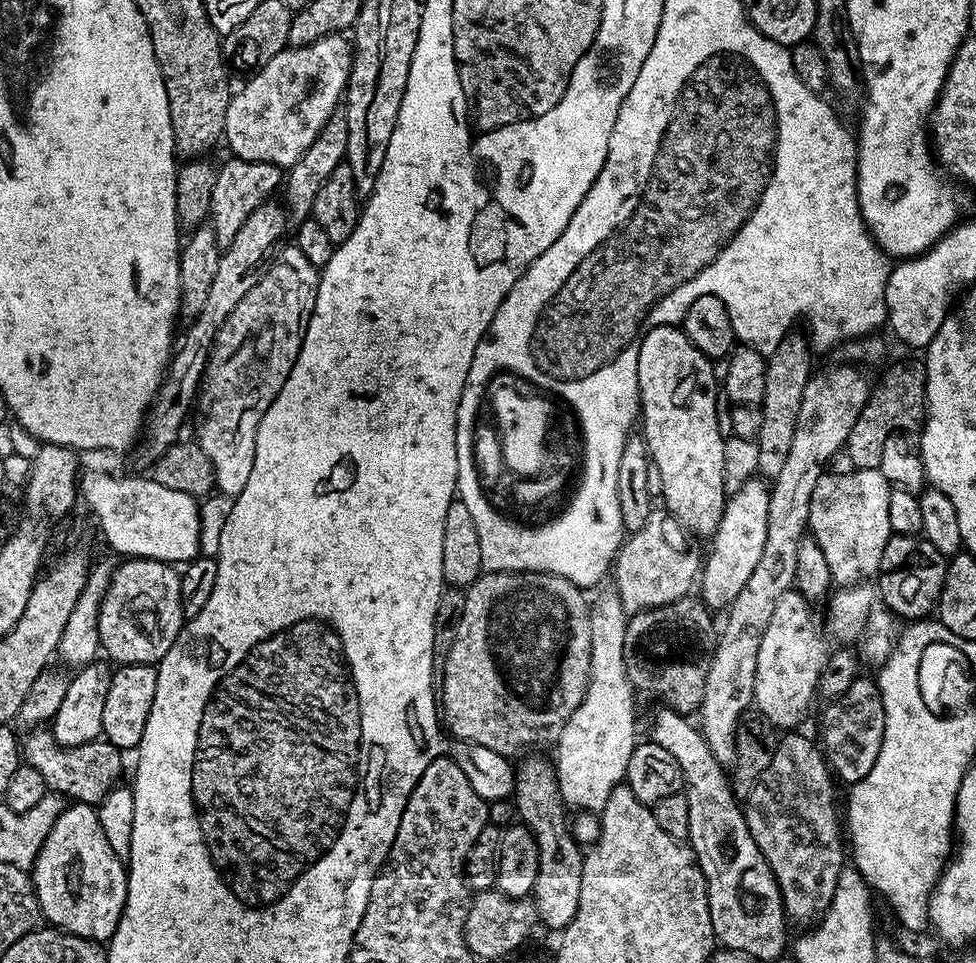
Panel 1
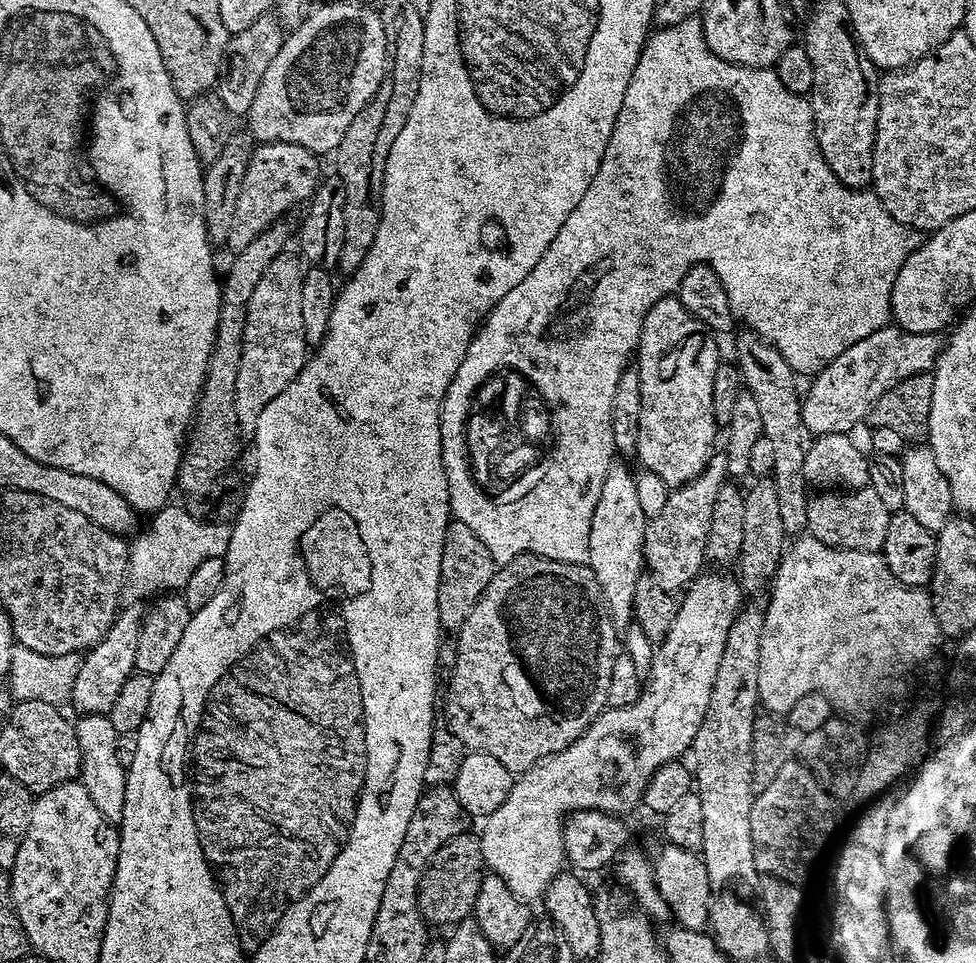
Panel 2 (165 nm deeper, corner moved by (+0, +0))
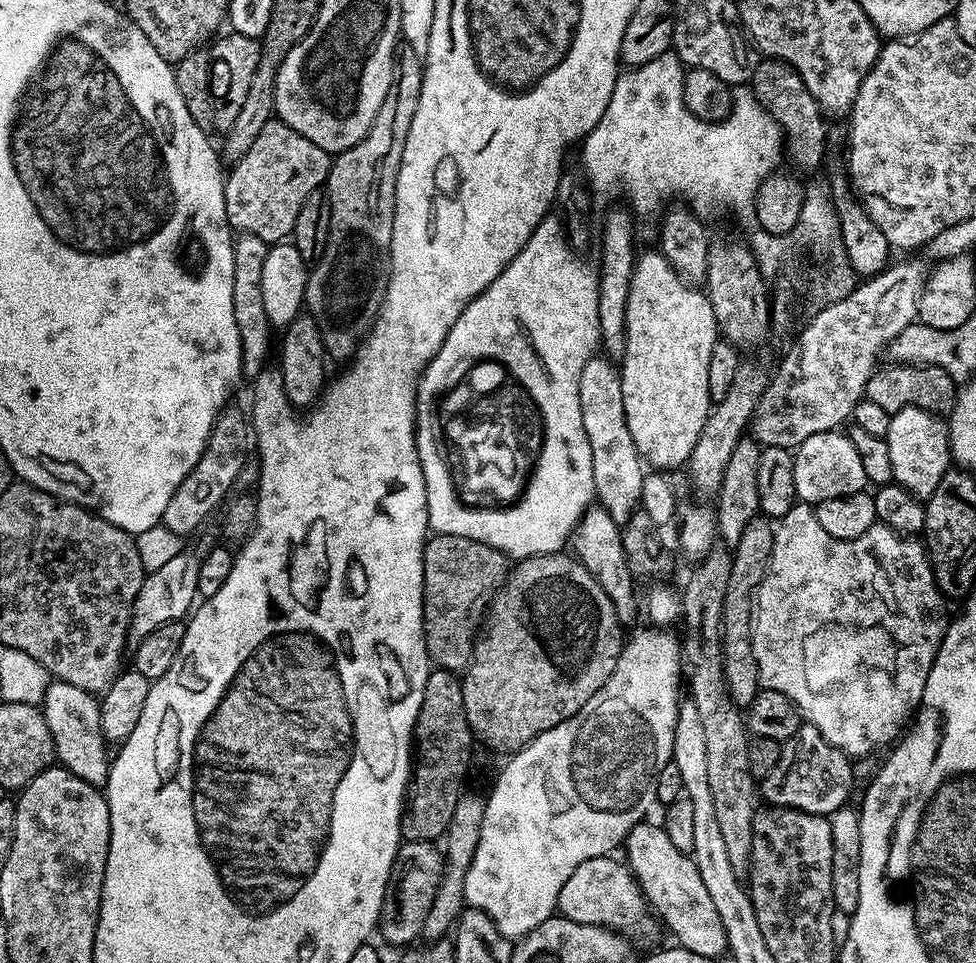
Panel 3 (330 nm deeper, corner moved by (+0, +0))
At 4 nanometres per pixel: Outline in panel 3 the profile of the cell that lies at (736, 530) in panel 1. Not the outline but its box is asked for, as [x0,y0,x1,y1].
[464,626,682,938]

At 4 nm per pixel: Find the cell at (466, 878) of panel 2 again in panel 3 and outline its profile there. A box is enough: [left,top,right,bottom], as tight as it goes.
[378,840,444,945]

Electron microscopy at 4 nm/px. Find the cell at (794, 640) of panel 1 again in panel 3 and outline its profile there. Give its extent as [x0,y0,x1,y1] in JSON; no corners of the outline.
[752,502,950,758]

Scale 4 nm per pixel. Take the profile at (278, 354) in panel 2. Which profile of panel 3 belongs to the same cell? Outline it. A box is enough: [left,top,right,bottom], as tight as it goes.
[234,234,273,378]

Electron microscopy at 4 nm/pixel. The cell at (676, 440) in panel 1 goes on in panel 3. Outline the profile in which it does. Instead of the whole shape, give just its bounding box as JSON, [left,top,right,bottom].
[618,250,718,470]

